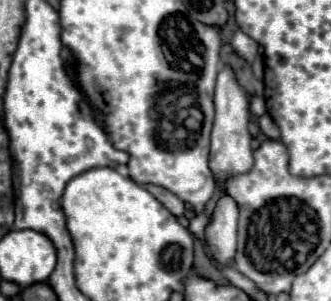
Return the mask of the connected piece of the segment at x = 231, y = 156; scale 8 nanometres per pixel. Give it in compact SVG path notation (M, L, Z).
M223 67L217 77L215 87L215 123L211 131L211 155L209 155L209 169L215 179L225 185L227 179L247 173L253 167L253 149L251 149L251 135L249 135L249 99L247 93L235 81L233 69Z

